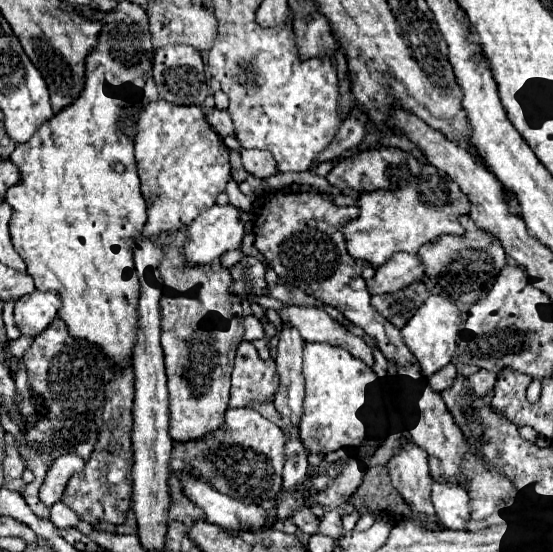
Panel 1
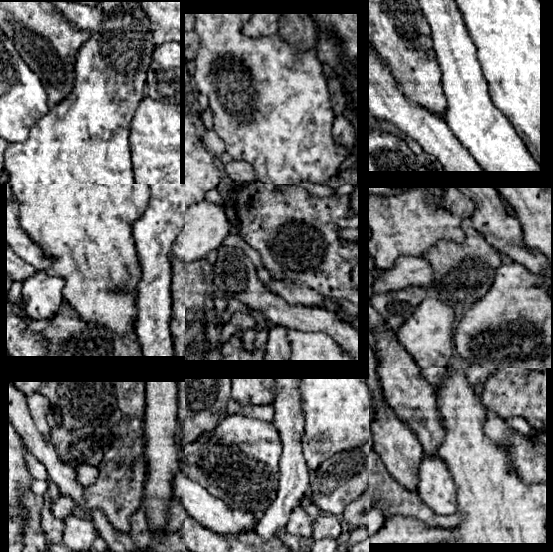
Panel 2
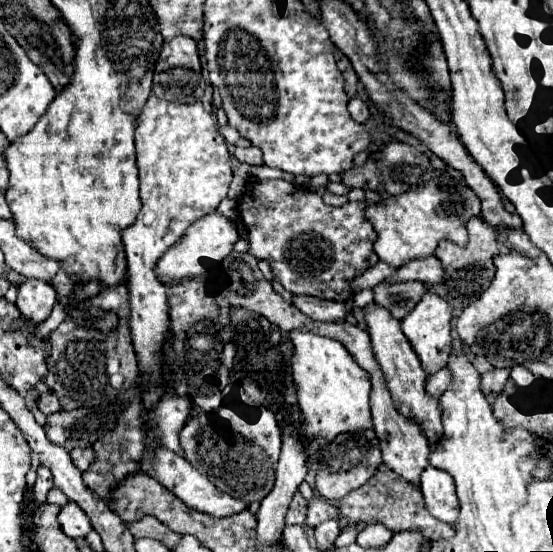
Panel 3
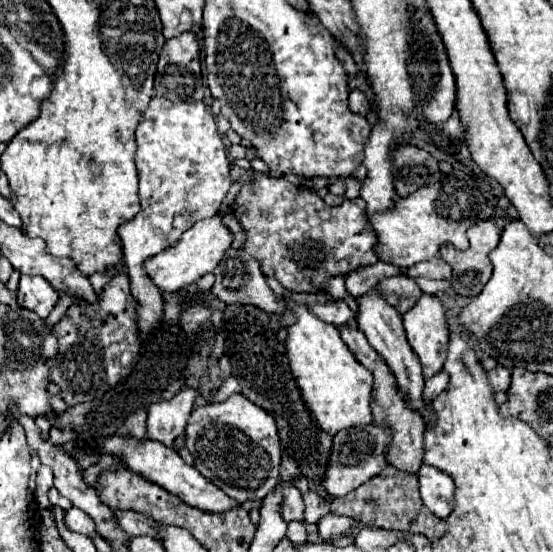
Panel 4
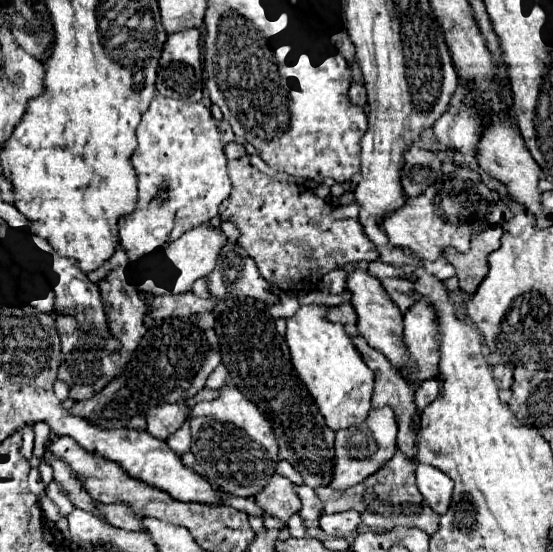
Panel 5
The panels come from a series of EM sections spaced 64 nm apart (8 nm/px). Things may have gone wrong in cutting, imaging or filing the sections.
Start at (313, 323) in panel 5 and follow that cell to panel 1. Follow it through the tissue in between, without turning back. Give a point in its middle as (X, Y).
(344, 403)

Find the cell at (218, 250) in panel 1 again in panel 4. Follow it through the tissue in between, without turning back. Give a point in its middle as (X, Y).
(204, 244)

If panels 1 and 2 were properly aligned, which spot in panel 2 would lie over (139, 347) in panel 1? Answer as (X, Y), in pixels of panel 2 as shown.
(146, 335)

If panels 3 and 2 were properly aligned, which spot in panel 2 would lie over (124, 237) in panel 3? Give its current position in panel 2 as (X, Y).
(131, 225)

